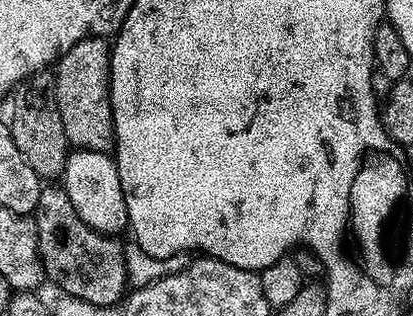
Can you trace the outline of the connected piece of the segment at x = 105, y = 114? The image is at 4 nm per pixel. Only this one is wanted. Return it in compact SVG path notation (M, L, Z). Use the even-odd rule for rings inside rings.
M90 36L60 56L54 65L55 101L61 110L65 138L72 149L110 153L115 147L111 109L111 44L102 36Z

